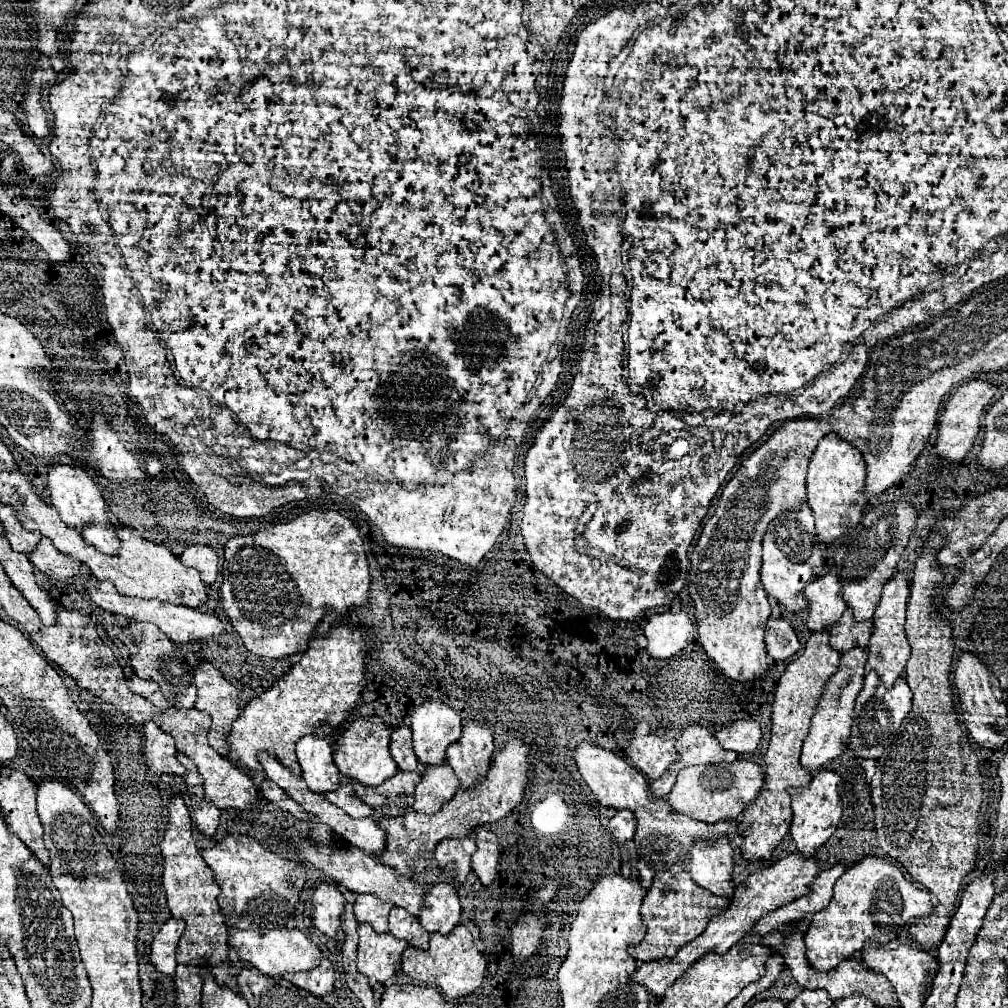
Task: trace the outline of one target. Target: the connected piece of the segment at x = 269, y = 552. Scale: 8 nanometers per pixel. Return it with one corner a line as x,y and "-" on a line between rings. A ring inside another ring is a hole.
317,509
307,511
307,513
301,513
300,516
291,519
291,521
281,521
281,523
263,529
259,533
239,535
239,537
229,539
225,543
225,547
223,547
223,565
221,565
219,575
221,575
221,589
219,589
221,603
219,603
219,607
225,611
225,617
233,623
233,627
237,629
237,633
241,635
241,639
243,639
243,643
245,643
245,647
249,651
253,651
257,655
273,657
273,659
281,659
281,657
289,657
289,655
295,655
295,653
303,653
307,649
309,637
315,633
315,629
321,623
323,615
327,611
333,611
337,617
343,617
351,609
363,607
369,601
369,585
371,585
369,563
367,563
367,557
365,557
365,551
363,551
363,541
359,537
357,527
347,517
343,517
337,511
317,511

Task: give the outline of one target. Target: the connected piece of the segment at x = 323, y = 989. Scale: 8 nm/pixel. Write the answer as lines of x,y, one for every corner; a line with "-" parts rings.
321,959
321,965
317,965
313,971
307,973
295,973
287,977
293,985
307,989
309,993
323,997
333,993
333,983
335,983
335,971
329,959

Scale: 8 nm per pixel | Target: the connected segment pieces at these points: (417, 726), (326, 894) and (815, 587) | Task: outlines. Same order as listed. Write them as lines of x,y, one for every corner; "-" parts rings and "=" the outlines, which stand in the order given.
427,699
413,709
411,731
417,759
437,765
445,761
449,743
461,737
461,715
437,699
=
321,883
313,895
313,915
311,915
313,927
333,939
345,939
345,933
339,925
343,905
345,899
343,893
337,889
337,885
=
829,571
827,575
809,583
809,587
805,587
805,597
809,601
809,631
823,631
833,627
845,609
835,571

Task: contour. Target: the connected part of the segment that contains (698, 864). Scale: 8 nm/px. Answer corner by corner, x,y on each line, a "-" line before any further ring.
721,839
717,843
695,843
691,851
689,873
695,883
703,885
713,895
731,899
733,865
735,865
733,849
729,847
727,839

